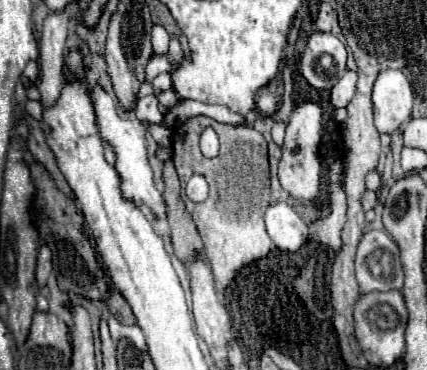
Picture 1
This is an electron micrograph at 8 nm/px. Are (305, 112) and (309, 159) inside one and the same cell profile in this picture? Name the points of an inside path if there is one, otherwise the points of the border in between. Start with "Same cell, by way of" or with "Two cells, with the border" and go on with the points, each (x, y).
Same cell, by way of (308, 134)

